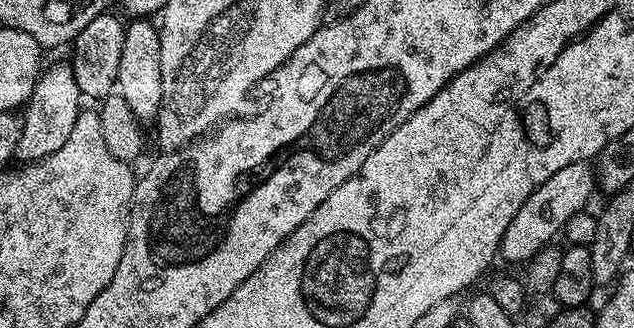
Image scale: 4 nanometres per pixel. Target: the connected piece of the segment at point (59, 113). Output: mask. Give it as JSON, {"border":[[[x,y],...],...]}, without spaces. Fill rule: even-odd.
{"border":[[[65,61],[58,62],[55,66],[47,65],[39,74],[30,101],[26,103],[24,113],[21,115],[23,131],[20,135],[17,161],[22,164],[39,162],[52,156],[52,152],[57,152],[72,133],[72,127],[76,124],[83,106],[84,99],[76,84],[72,67]]]}

